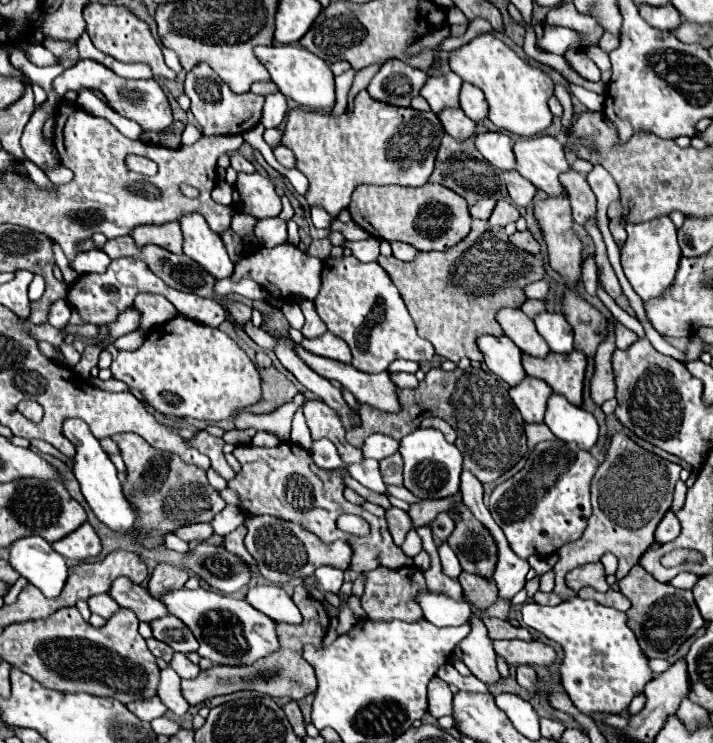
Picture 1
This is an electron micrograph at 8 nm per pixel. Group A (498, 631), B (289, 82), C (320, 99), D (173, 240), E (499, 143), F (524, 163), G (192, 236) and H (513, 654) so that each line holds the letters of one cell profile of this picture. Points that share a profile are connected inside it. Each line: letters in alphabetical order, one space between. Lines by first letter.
A
B C
D
E
F
G
H

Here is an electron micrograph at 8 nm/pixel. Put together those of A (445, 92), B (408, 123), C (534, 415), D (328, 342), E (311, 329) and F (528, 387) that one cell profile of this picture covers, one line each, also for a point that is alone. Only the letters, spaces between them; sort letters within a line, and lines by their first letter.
A
B
C F
D
E

